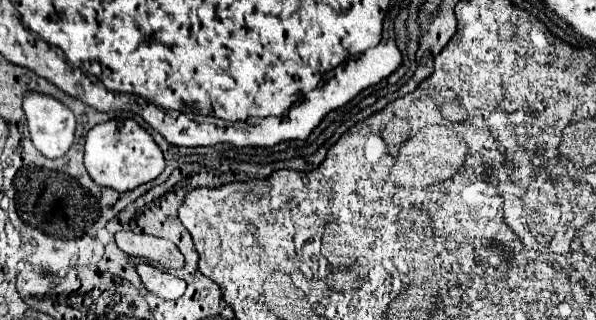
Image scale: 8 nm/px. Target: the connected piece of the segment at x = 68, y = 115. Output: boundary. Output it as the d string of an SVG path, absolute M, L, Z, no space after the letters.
M27 91L23 111L35 147L49 159L63 157L75 141L75 117L69 107L41 91Z

